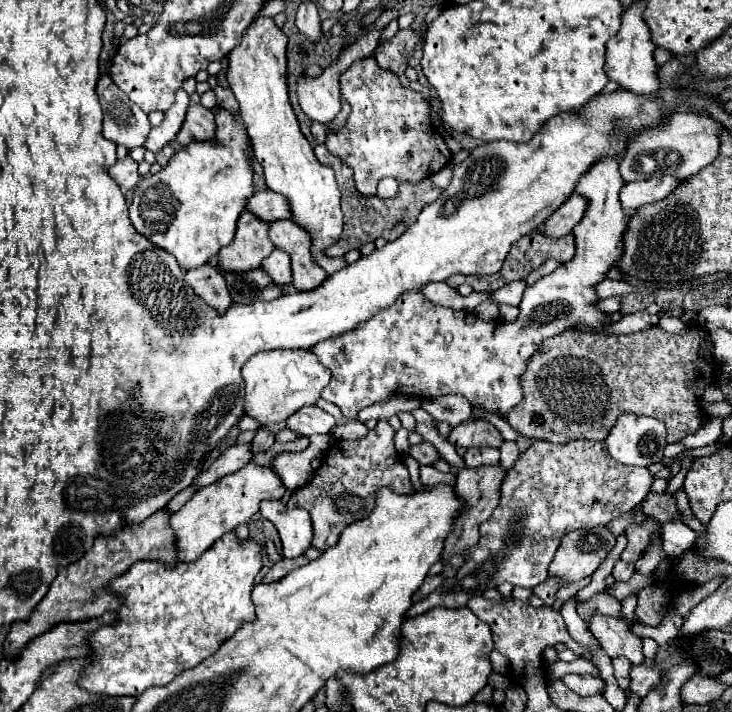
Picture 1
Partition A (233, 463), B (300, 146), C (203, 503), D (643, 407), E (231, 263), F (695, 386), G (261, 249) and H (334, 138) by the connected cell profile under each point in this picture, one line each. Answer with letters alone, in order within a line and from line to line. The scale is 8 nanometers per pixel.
A
B
C
D F
E G
H

